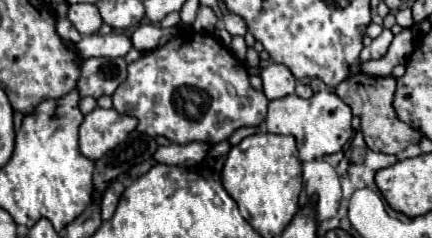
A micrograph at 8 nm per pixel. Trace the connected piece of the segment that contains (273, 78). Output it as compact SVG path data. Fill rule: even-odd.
M269 63L267 67L247 67L247 71L261 77L263 93L267 99L281 99L295 91L295 77L285 65Z

